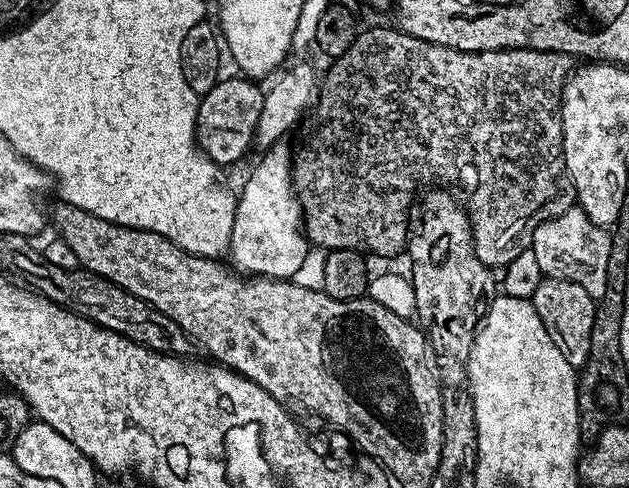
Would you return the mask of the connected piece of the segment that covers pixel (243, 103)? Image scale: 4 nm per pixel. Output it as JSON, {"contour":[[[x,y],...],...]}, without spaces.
{"contour":[[[244,76],[222,77],[197,104],[197,144],[206,156],[222,168],[237,162],[254,145],[256,126],[263,111],[266,91]]]}

